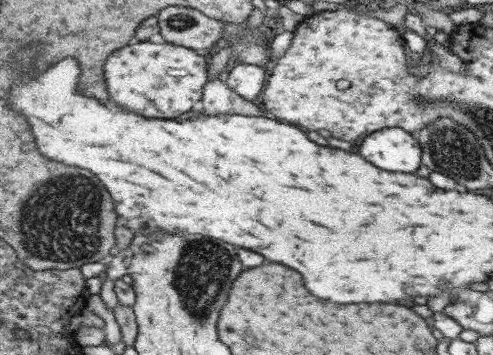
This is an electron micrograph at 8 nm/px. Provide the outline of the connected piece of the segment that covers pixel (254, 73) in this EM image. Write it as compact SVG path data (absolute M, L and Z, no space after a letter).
M237 64L228 76L228 87L234 93L240 93L244 99L259 102L266 83L266 69L263 66Z

